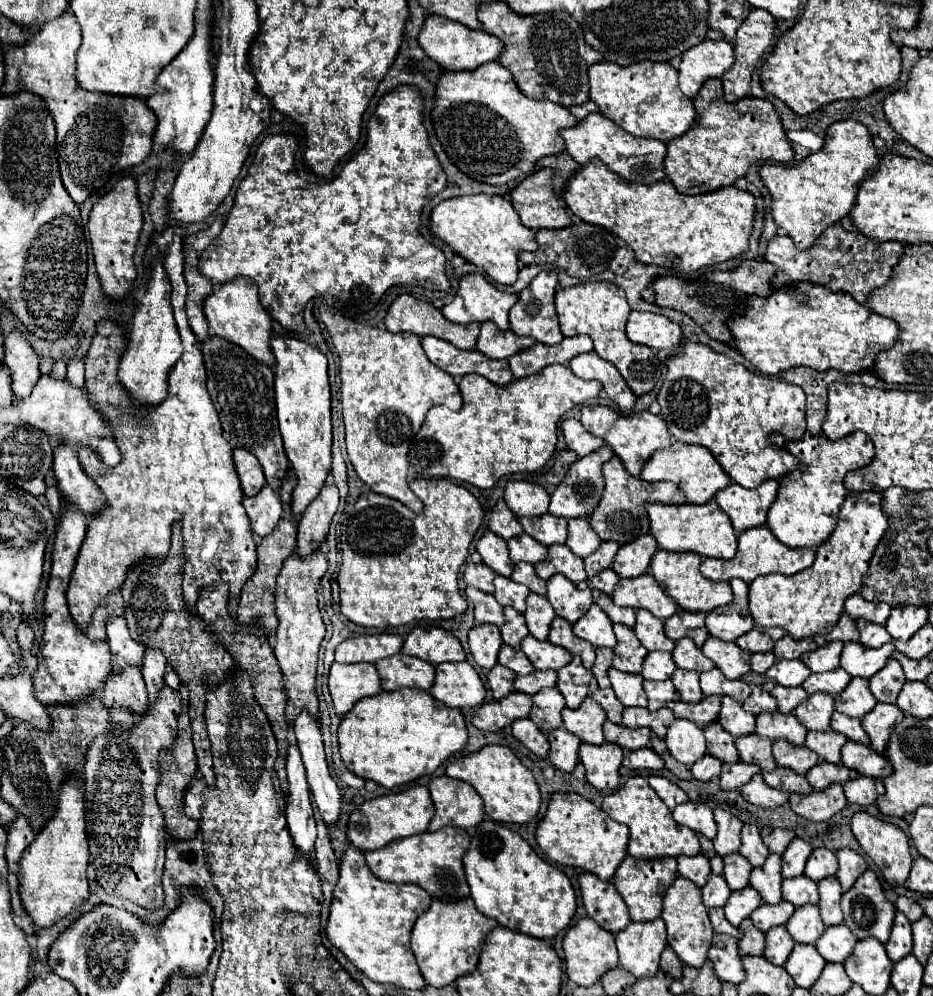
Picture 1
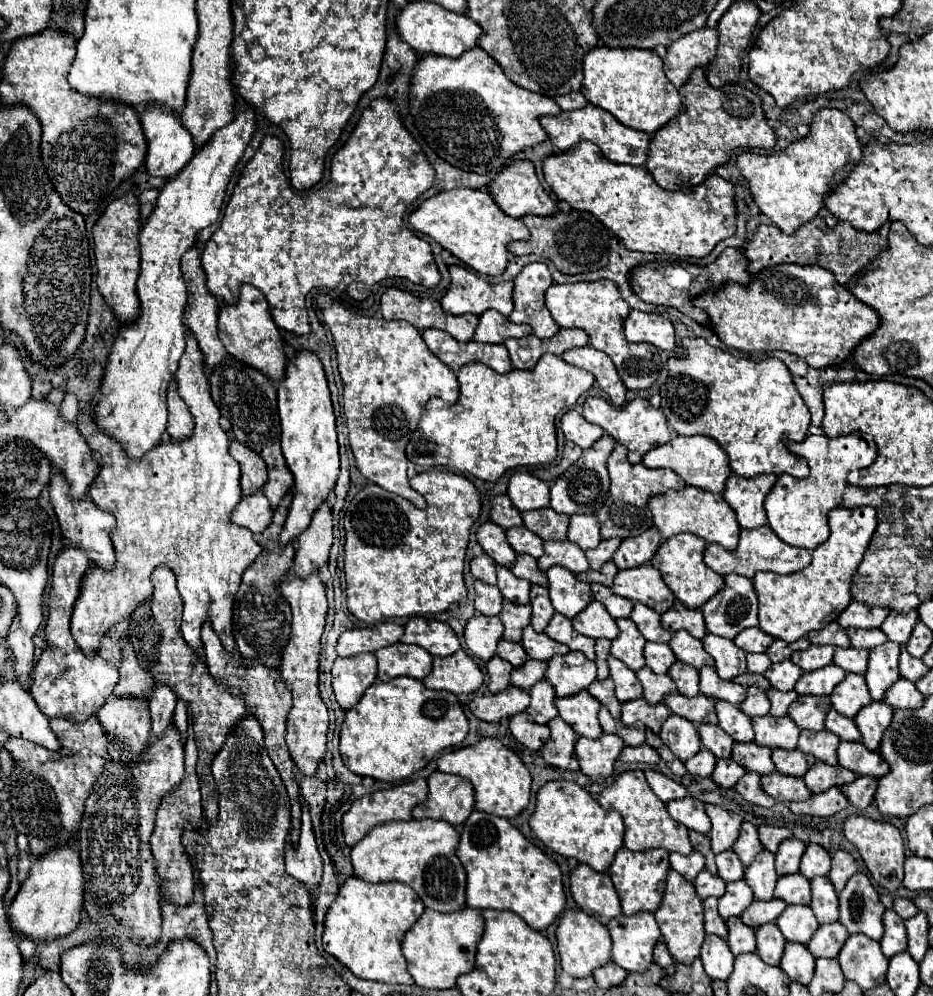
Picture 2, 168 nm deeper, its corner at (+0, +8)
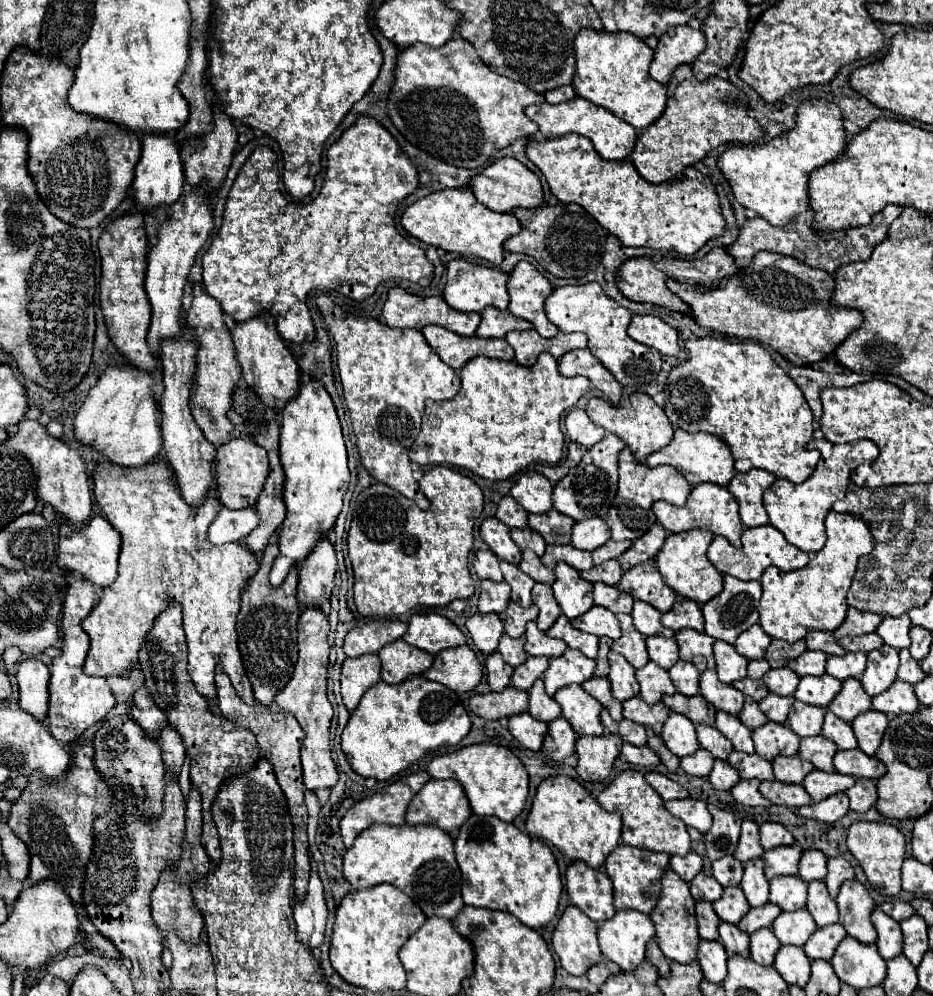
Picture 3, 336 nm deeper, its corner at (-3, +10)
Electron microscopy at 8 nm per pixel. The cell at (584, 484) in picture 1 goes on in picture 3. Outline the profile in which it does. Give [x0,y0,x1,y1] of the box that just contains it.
[553,433,625,521]

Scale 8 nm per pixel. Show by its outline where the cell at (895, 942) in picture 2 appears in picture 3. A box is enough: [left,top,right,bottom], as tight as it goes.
[871,907,903,959]

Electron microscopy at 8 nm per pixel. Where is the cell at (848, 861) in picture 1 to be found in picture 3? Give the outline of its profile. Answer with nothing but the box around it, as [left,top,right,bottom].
[825,857,855,899]

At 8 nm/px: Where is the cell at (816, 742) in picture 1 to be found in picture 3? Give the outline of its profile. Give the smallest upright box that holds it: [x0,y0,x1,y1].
[799,735,837,771]

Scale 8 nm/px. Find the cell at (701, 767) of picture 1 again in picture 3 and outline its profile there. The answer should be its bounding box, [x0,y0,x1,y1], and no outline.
[681,749,713,777]

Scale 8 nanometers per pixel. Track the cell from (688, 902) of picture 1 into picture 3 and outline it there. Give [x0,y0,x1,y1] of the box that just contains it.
[651,869,699,963]

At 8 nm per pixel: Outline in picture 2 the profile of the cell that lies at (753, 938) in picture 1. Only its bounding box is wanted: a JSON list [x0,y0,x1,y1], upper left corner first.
[726,917,756,955]

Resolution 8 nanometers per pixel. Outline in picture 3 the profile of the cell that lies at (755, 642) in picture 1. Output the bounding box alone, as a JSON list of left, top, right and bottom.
[735,625,771,659]

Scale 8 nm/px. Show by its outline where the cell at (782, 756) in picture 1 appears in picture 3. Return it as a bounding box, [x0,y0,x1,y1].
[773,755,815,785]

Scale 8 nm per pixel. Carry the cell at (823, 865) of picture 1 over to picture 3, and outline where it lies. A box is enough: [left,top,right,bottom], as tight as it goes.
[799,851,827,883]

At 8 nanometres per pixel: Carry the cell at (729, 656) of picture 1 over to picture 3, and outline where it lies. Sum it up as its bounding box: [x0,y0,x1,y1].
[713,641,747,683]

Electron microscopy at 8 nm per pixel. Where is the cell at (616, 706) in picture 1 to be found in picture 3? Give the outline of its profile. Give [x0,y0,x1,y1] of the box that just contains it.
[583,677,623,721]

